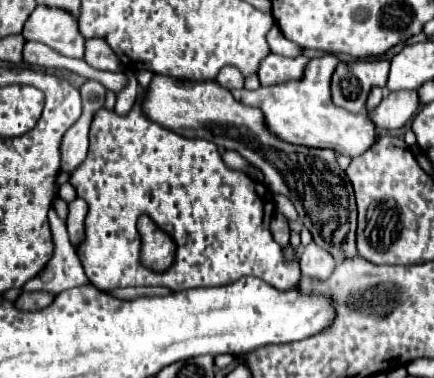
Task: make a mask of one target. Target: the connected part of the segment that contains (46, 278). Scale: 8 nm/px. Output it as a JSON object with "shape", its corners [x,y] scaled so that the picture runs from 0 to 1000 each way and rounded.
{"shape":[[[122,540],[111,558],[111,587],[127,635],[127,672],[108,693],[108,704],[53,757],[53,767],[99,767],[131,783],[145,767],[196,751],[200,730],[182,698],[168,651],[159,646],[152,590],[136,577]]]}

